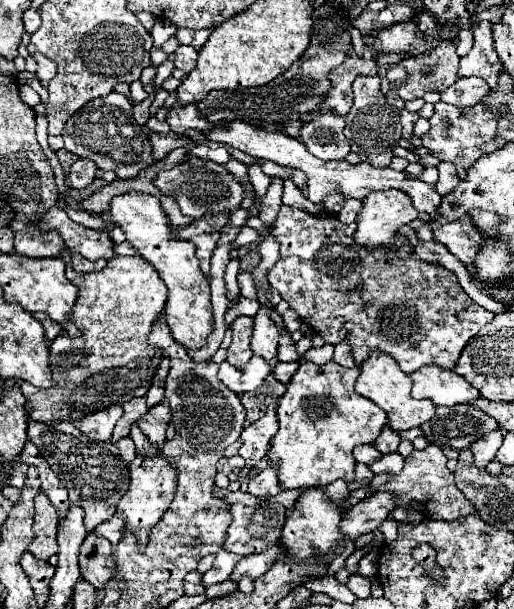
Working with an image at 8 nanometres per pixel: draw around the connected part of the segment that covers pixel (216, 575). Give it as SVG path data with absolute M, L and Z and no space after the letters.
M223 547L217 551L217 557L213 561L213 567L203 575L201 583L203 585L213 585L213 583L221 583L225 579L229 579L229 575L233 573L233 567L241 561L239 555L233 555L229 551L225 551Z

